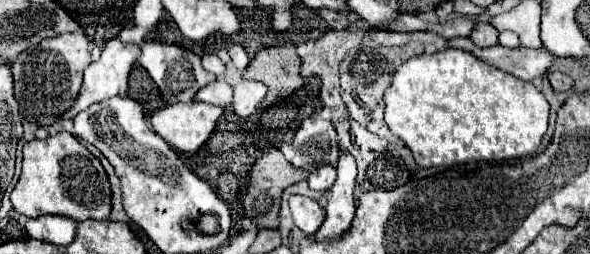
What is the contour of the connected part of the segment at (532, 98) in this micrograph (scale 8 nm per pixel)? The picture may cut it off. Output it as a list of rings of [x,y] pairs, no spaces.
[[[444,49],[434,55],[408,59],[394,73],[392,85],[384,93],[384,103],[386,125],[406,143],[420,167],[440,167],[472,161],[504,161],[532,155],[546,133],[550,111],[548,101],[532,83],[494,69],[460,49]]]

